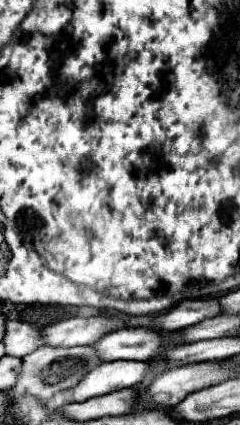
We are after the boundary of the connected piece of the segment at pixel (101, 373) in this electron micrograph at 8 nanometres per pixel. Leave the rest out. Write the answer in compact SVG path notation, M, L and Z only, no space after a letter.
M139 360L105 362L101 364L101 368L91 370L75 388L71 388L73 402L83 402L89 398L97 398L101 394L111 394L123 388L131 388L139 384L149 370L151 364Z

